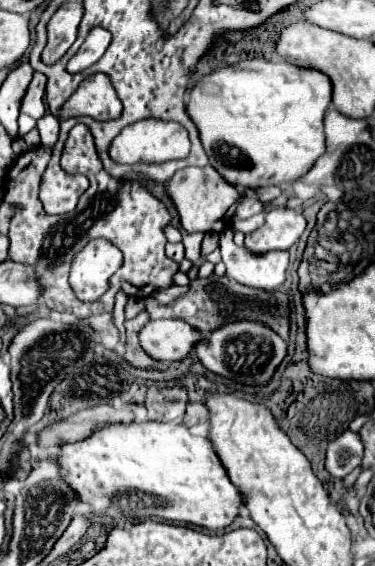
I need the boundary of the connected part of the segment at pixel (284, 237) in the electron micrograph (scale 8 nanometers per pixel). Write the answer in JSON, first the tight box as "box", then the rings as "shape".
{"box":[245,207,305,253],"shape":[[[289,207],[269,209],[263,227],[245,235],[245,247],[253,253],[265,253],[273,249],[289,249],[305,231],[305,217],[301,211]]]}

